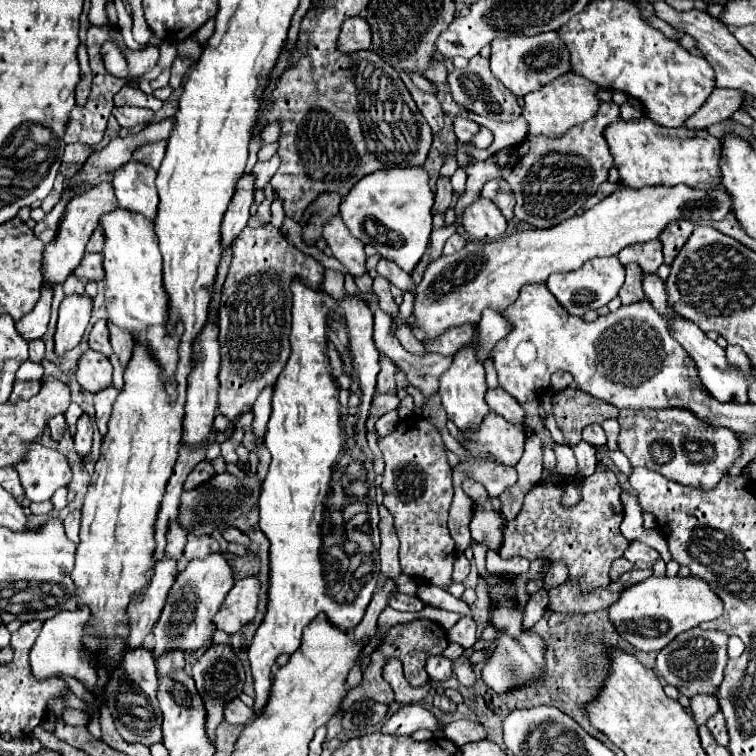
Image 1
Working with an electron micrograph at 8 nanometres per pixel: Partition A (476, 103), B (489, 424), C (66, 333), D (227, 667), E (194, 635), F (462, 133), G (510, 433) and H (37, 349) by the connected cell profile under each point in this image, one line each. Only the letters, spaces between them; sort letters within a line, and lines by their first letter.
A
B G
C
D
E
F
H

